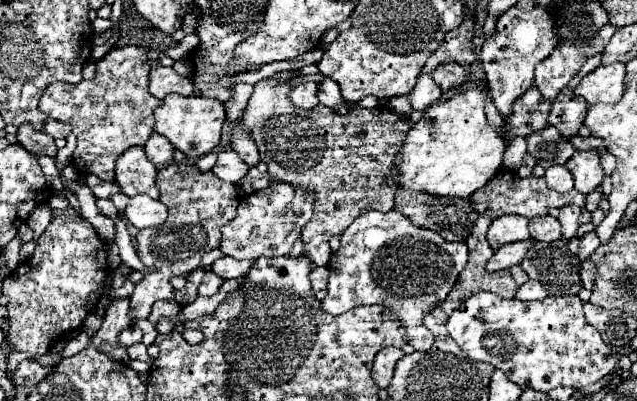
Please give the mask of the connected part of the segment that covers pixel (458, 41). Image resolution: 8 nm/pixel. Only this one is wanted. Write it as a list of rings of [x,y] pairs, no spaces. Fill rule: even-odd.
[[[465,17],[465,21],[457,29],[453,29],[451,33],[445,35],[439,49],[425,63],[423,73],[431,73],[437,65],[445,63],[447,59],[453,59],[453,61],[457,61],[459,65],[463,65],[467,69],[467,73],[471,75],[471,81],[477,81],[477,83],[483,81],[485,75],[477,67],[477,59],[473,55],[473,43],[471,43],[473,33],[475,33],[475,21]]]

